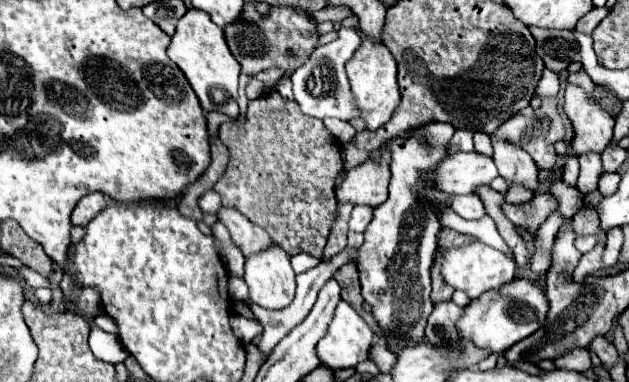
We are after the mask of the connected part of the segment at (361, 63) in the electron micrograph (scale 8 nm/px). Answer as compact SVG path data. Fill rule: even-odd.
M359 28L357 32L361 34L361 46L355 50L351 60L347 62L347 76L351 82L351 90L355 94L355 100L359 102L359 110L363 110L361 118L367 122L369 130L377 130L383 124L387 124L399 104L399 86L397 86L397 62L383 46L381 42L375 42L375 38L365 36Z

